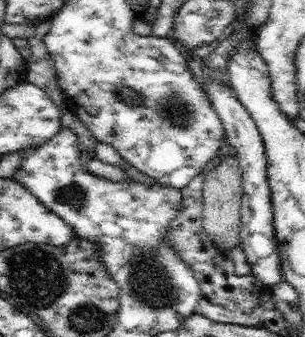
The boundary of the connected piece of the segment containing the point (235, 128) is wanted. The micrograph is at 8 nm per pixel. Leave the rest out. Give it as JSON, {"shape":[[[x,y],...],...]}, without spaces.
{"shape":[[[205,80],[205,93],[209,93],[209,102],[224,125],[226,137],[238,159],[242,171],[243,197],[240,207],[240,247],[246,253],[246,260],[250,265],[249,273],[254,275],[265,285],[274,286],[281,283],[282,267],[279,248],[273,225],[273,204],[270,196],[270,185],[267,175],[267,158],[264,152],[264,141],[260,131],[238,99],[231,94],[231,90],[218,80]]]}

